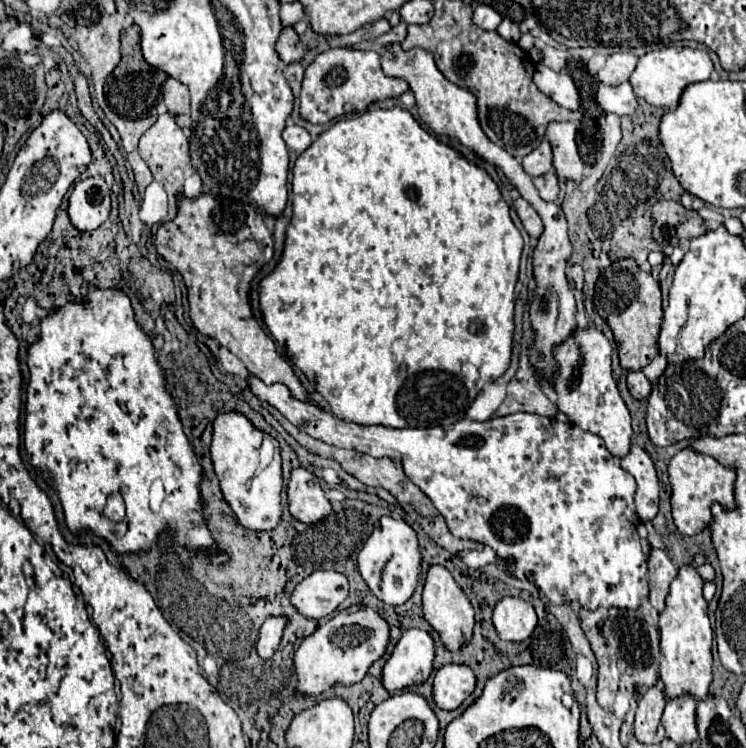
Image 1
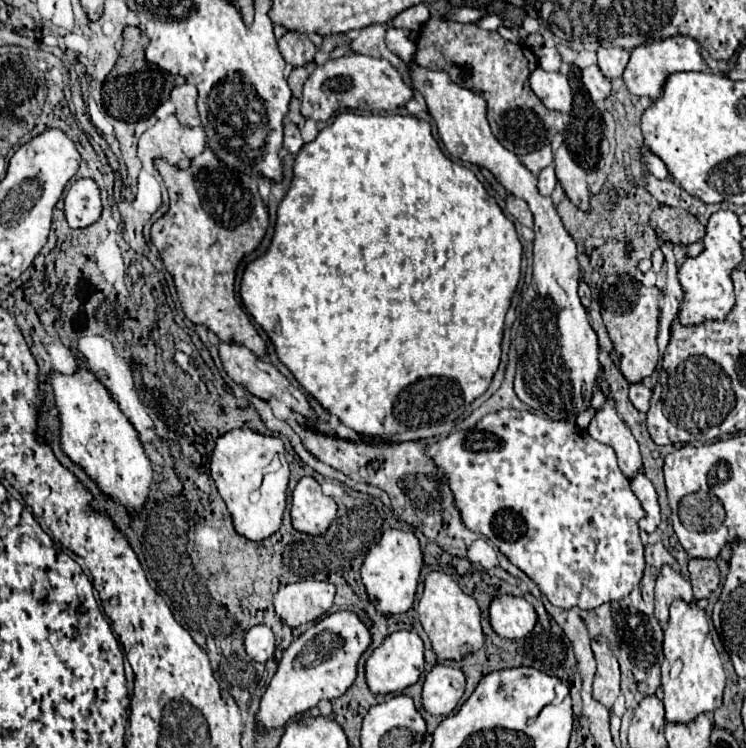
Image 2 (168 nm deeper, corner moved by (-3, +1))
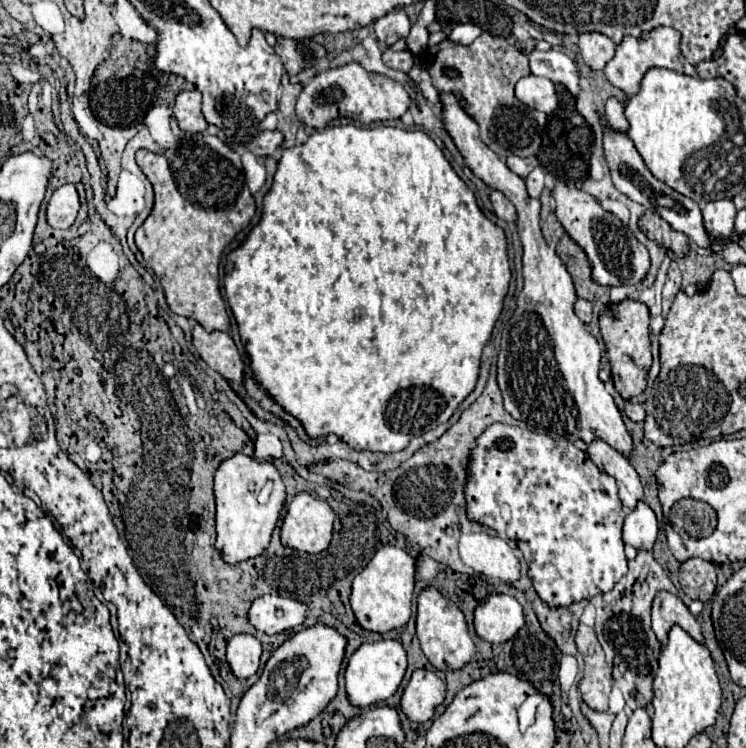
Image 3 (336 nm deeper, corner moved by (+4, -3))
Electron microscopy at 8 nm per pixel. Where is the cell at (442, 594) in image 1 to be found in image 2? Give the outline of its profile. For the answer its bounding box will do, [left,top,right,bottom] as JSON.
[418,571,484,661]

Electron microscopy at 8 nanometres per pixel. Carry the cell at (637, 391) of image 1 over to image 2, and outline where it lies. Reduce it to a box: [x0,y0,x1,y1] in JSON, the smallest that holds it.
[630,381,652,411]

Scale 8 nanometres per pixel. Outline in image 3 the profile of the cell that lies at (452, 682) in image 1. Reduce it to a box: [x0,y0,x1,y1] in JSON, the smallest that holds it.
[401,669,445,723]

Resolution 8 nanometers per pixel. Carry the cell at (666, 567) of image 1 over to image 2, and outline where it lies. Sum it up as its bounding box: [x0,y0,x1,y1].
[656,565,694,627]

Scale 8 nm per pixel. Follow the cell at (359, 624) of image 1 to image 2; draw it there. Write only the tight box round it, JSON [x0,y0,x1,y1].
[258,611,372,729]

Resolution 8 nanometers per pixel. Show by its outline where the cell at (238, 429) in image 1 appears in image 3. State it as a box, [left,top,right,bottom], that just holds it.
[215,453,285,565]

